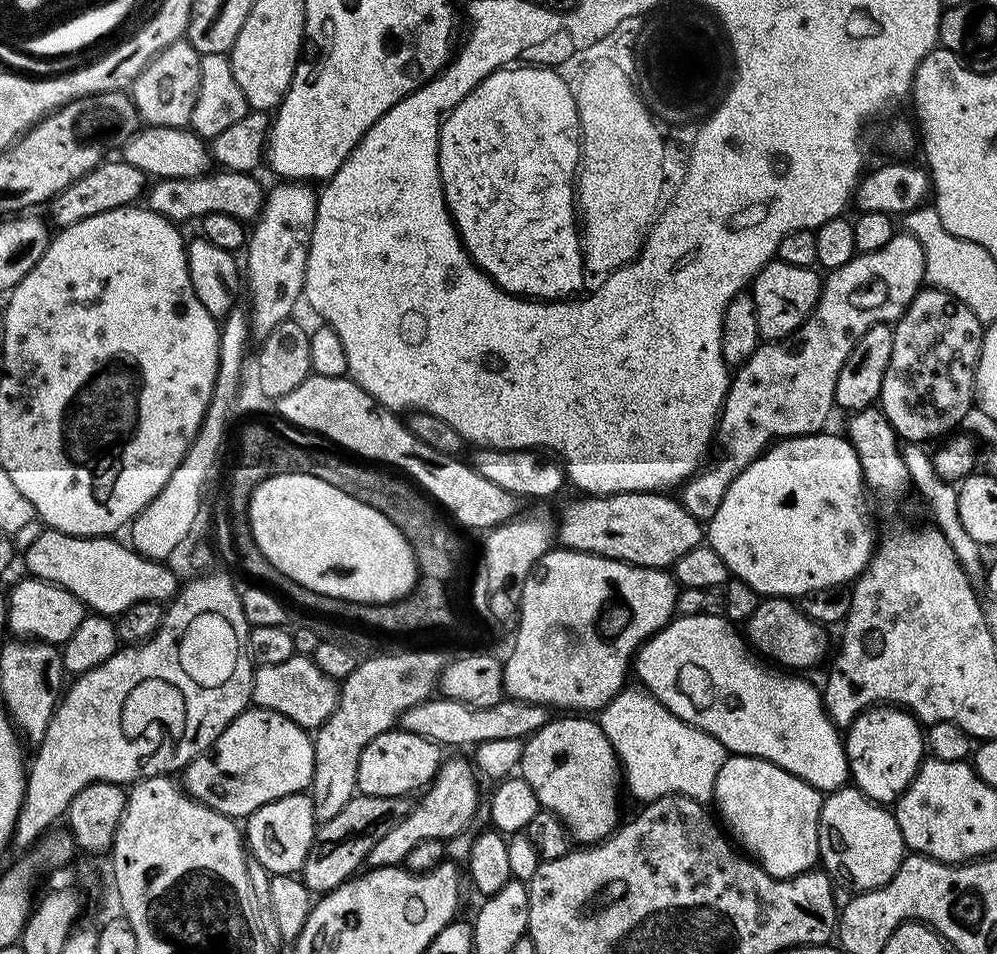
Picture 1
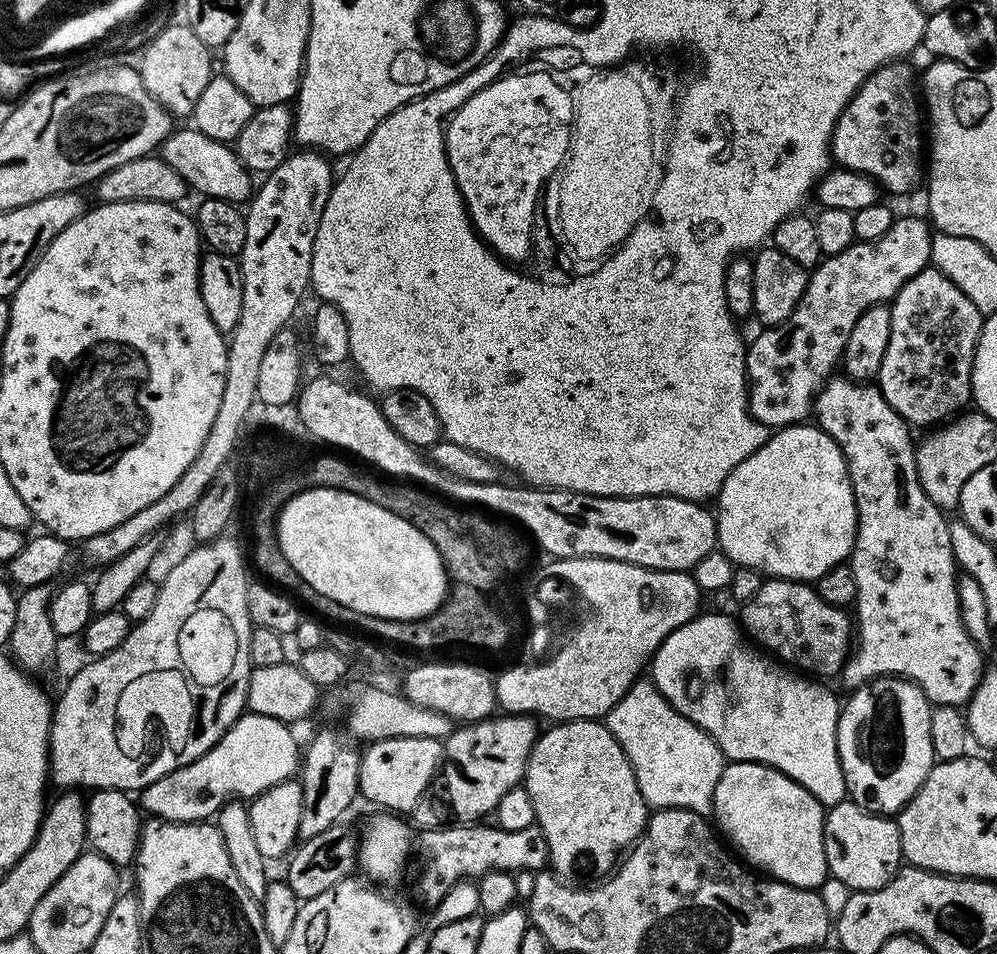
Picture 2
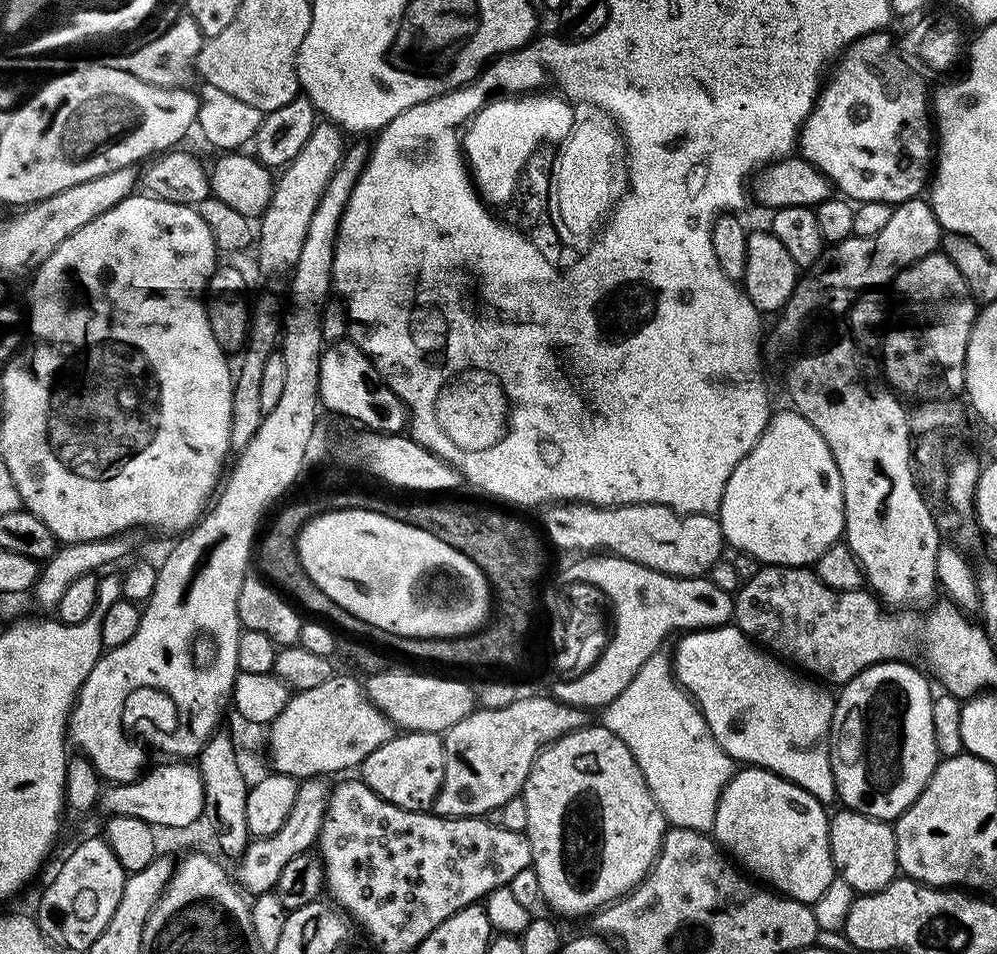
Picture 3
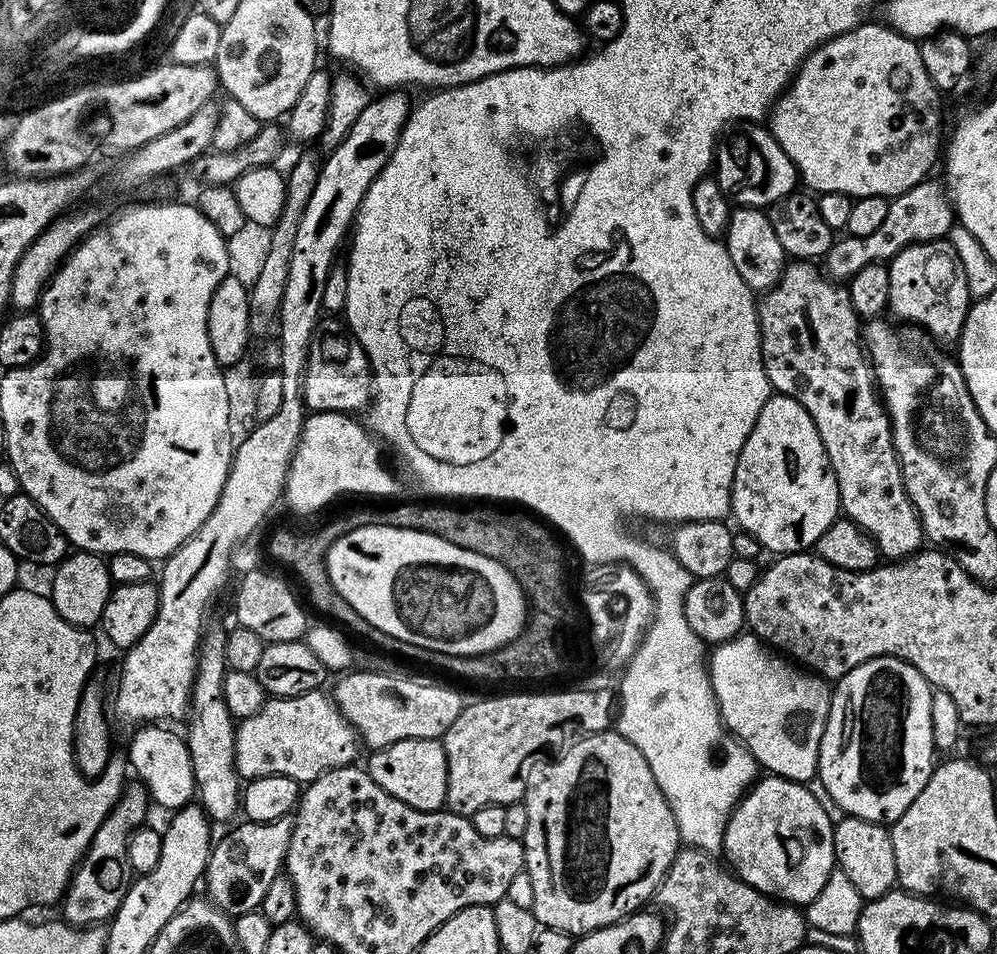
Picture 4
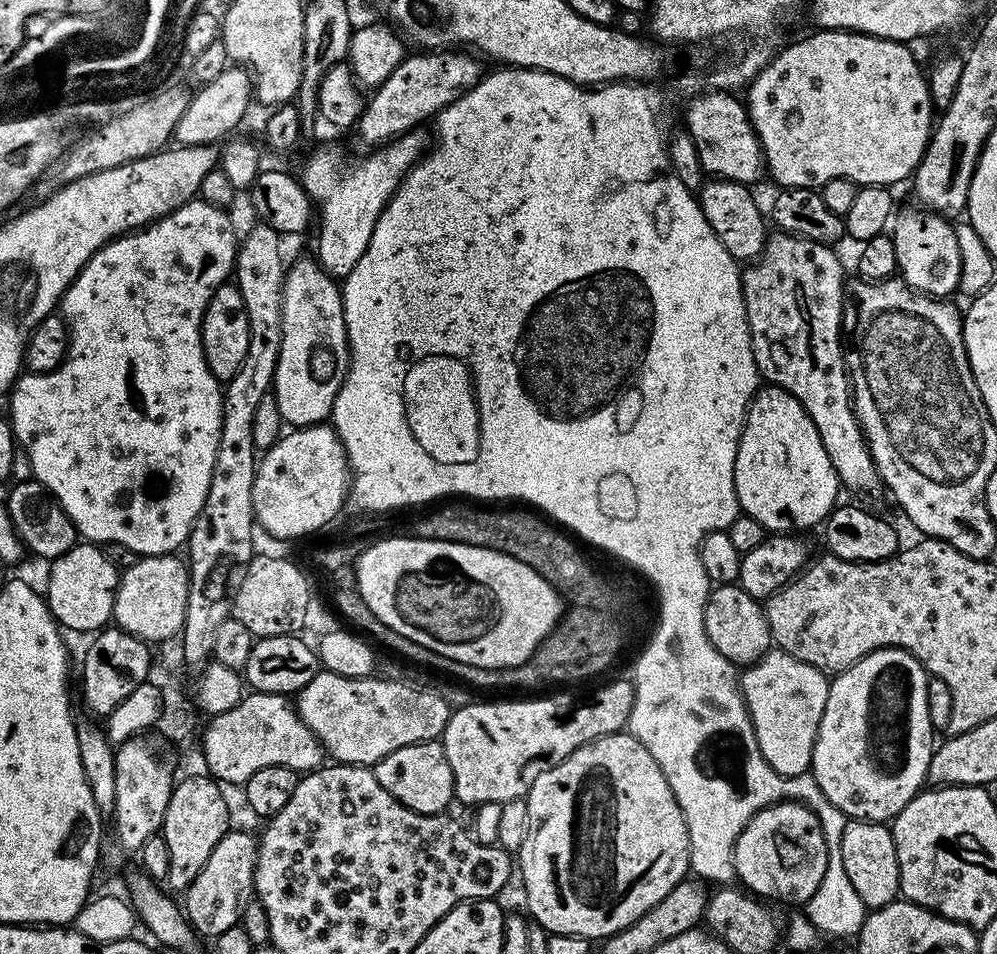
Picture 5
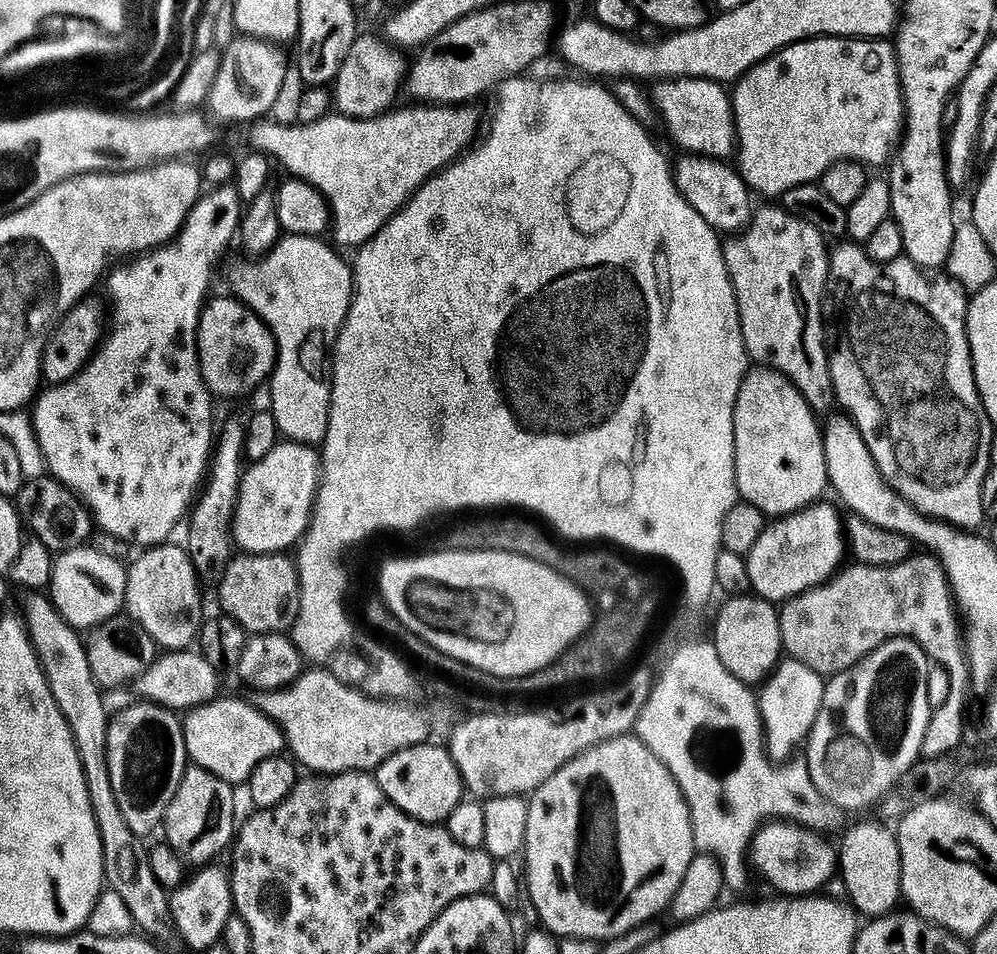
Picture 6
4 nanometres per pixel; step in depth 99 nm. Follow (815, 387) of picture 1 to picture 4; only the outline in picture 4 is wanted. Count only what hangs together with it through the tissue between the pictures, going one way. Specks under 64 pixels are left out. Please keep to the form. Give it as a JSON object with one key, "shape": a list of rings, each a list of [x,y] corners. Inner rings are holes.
{"shape":[[[926,178],[918,186],[889,199],[886,219],[882,221],[882,226],[878,226],[878,230],[874,230],[874,234],[845,235],[844,240],[837,239],[827,256],[823,257],[822,264],[833,280],[847,282],[866,266],[891,261],[906,246],[945,239],[953,227],[954,209],[945,185],[935,184],[932,178]]]}

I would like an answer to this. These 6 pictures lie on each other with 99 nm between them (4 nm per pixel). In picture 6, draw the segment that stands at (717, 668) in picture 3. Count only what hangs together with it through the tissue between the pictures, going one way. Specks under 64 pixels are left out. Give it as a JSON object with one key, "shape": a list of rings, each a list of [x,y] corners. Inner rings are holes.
{"shape":[[[791,658],[781,659],[771,676],[763,681],[758,692],[760,720],[764,723],[764,747],[773,761],[789,759],[795,753],[792,751],[807,741],[808,731],[814,726],[814,718],[822,706],[825,683],[825,677]]]}

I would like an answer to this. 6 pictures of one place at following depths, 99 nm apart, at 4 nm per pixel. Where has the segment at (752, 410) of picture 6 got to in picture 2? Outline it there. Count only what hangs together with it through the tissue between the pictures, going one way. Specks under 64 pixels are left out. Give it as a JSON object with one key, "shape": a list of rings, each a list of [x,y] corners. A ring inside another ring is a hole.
{"shape":[[[808,422],[773,431],[762,447],[754,450],[746,462],[728,475],[718,503],[719,551],[725,552],[733,565],[750,567],[768,578],[801,582],[821,580],[831,568],[845,563],[856,545],[856,503],[852,483],[848,481],[848,464],[838,445],[820,427]]]}

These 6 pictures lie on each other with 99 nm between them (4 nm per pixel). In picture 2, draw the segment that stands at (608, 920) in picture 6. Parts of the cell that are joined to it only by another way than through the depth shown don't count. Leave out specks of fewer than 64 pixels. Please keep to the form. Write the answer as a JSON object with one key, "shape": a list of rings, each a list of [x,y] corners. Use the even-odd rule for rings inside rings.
{"shape":[[[569,720],[553,723],[549,728],[552,728],[549,732],[541,731],[537,735],[522,781],[522,787],[534,802],[536,824],[546,838],[548,864],[551,871],[565,882],[584,882],[587,876],[603,878],[615,869],[622,853],[644,833],[650,805],[642,798],[636,771],[607,723],[600,720]]]}

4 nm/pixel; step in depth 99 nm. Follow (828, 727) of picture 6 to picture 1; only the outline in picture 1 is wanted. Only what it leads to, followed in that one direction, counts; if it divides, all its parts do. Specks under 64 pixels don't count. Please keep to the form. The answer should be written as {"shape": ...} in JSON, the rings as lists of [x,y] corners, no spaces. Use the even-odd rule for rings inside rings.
{"shape":[[[877,706],[860,713],[846,732],[850,780],[862,794],[885,806],[900,799],[926,756],[926,736],[911,712],[899,706]]]}

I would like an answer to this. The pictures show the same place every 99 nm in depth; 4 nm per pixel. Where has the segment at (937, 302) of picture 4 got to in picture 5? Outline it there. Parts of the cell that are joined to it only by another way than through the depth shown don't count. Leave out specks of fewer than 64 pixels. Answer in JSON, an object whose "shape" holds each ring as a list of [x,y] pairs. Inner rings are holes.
{"shape":[[[919,206],[911,207],[901,216],[899,213],[890,228],[899,279],[925,296],[951,297],[951,292],[959,289],[962,272],[962,254],[958,250],[955,227],[935,212]]]}

